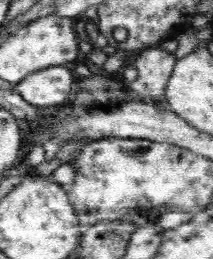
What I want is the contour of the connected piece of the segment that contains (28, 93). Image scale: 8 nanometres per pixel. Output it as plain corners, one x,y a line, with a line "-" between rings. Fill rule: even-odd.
68,65
48,66
23,78
16,90
26,103
34,107
58,109
72,97
77,78

